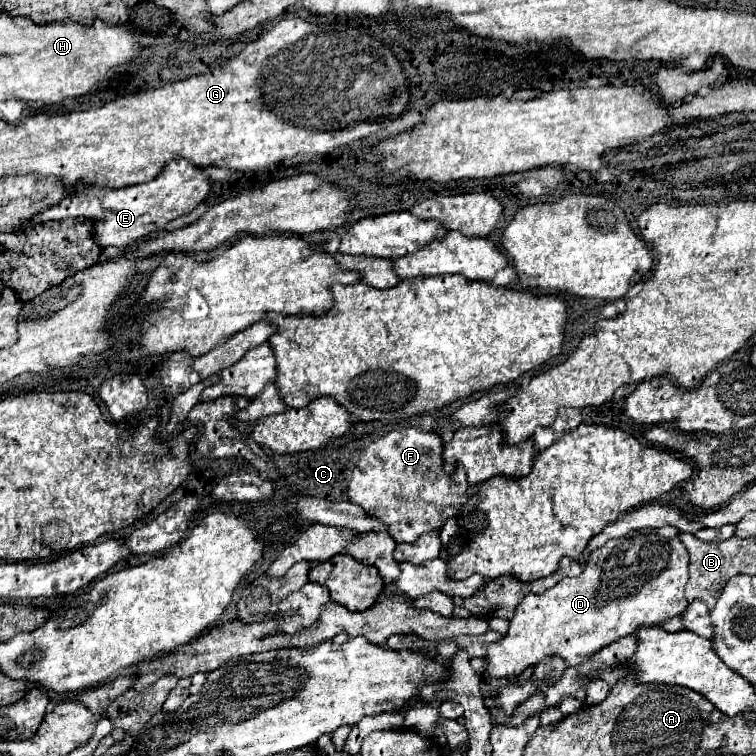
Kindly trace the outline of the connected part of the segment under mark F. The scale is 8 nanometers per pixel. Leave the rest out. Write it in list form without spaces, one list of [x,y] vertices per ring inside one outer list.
[[[409,428],[401,432],[389,432],[377,438],[359,458],[353,468],[353,476],[349,482],[349,500],[353,504],[363,506],[363,510],[385,522],[389,526],[389,534],[395,542],[415,542],[421,534],[429,530],[439,530],[447,518],[459,512],[463,504],[463,494],[469,488],[467,474],[461,464],[455,466],[453,474],[443,470],[443,438],[437,432],[425,432],[419,428]]]

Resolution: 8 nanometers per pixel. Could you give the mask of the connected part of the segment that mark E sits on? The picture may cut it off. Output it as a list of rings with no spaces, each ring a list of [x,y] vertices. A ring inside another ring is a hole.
[[[177,160],[169,162],[161,176],[157,176],[153,182],[125,188],[91,188],[85,190],[85,194],[73,194],[65,198],[65,202],[53,206],[51,210],[43,210],[37,218],[33,218],[31,224],[65,220],[71,216],[85,216],[95,220],[95,242],[99,242],[99,246],[117,246],[121,250],[127,250],[137,240],[163,230],[171,220],[189,214],[193,208],[207,200],[211,190],[213,180],[197,164],[193,166],[193,162],[189,160]]]

